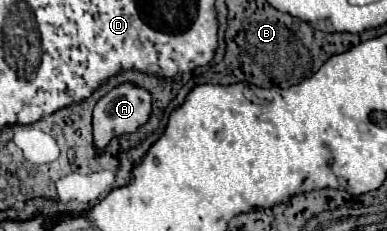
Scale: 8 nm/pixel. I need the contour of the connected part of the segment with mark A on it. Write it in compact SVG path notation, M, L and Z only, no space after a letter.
M120 83L94 107L94 143L104 147L112 137L132 133L148 121L150 93L134 83Z

